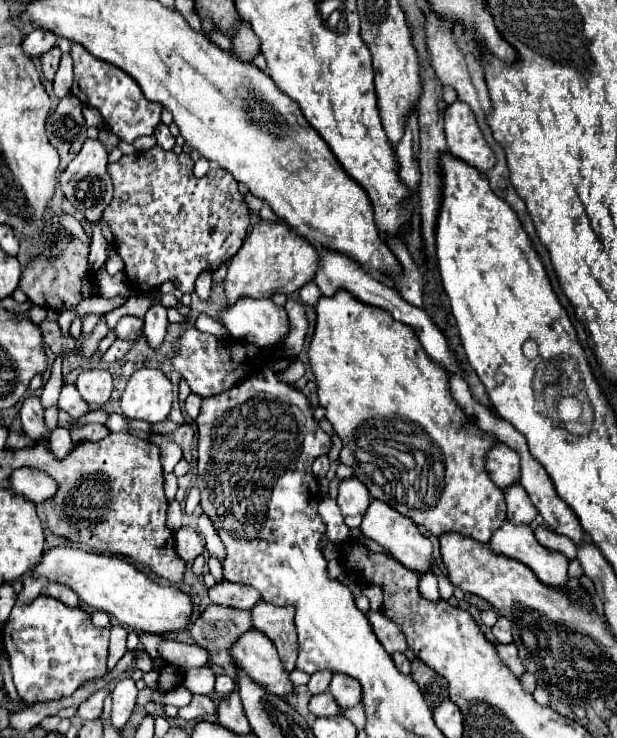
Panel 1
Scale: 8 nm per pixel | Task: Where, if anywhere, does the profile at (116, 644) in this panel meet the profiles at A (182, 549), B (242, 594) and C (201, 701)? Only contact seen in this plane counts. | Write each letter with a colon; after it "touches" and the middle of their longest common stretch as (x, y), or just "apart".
A: apart
B: apart
C: apart

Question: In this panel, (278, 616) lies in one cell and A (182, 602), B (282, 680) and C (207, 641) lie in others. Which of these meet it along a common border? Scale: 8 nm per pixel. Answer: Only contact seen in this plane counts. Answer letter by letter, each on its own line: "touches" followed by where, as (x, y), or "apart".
A: apart
B: touches (274, 646)
C: touches (250, 619)

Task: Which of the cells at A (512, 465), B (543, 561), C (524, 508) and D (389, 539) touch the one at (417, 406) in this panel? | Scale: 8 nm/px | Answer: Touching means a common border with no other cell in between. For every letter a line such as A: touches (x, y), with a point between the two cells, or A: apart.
A: touches (486, 469)
B: touches (495, 528)
C: touches (505, 503)
D: touches (396, 510)

